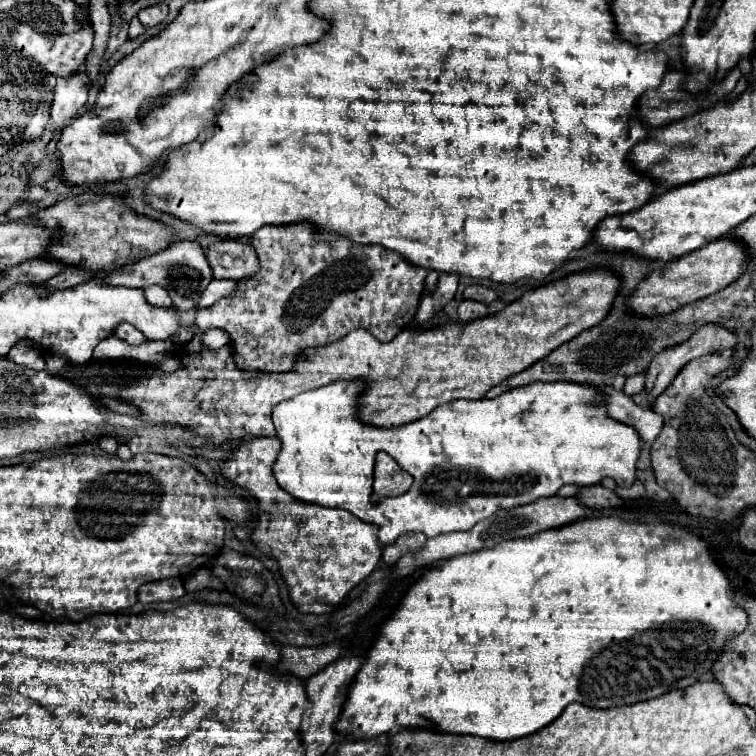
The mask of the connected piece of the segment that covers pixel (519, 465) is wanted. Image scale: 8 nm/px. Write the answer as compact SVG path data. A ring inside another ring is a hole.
M336 380L324 388L316 388L312 392L294 396L292 400L280 402L274 408L274 426L278 438L282 440L282 450L274 464L274 476L278 484L296 500L342 508L364 522L378 524L378 538L382 544L392 544L400 534L410 530L424 532L428 538L458 530L470 530L480 520L492 516L498 508L510 510L512 506L524 506L524 502L552 496L564 484L592 486L600 484L600 480L610 476L616 480L618 486L628 488L636 480L636 464L642 454L642 438L636 428L608 416L608 402L598 386L578 382L532 382L528 386L510 388L492 400L452 400L438 406L420 420L388 430L364 424L356 418L364 388L368 388L366 380ZM378 450L388 452L398 462L398 466L414 478L414 484L404 496L388 496L372 504L370 498L374 494L373 470ZM436 468L444 472L474 472L480 476L482 484L506 482L508 492L474 492L468 498L456 498L454 502L436 500L436 496L428 490L428 486L432 486L432 472Z

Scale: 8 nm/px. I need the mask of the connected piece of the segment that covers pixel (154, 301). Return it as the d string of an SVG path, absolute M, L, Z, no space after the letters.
M148 286L148 288L144 290L144 294L146 294L146 298L148 298L148 302L150 302L152 306L170 306L170 304L172 304L168 292L166 292L162 286Z

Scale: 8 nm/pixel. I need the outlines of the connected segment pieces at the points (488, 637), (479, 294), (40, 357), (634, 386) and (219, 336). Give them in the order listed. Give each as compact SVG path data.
M616 516L582 518L568 526L560 526L558 530L544 530L528 538L504 540L488 550L454 556L440 568L426 572L408 590L394 616L382 626L382 632L372 646L368 660L362 664L348 690L348 700L336 730L352 738L374 738L392 732L392 722L394 726L426 728L428 720L436 730L448 734L474 734L490 740L522 738L554 722L572 702L580 702L592 708L612 708L650 700L674 688L688 688L700 682L700 678L704 680L710 674L716 658L724 652L724 644L732 642L736 634L744 632L746 624L748 612L736 602L736 588L730 582L726 570L714 560L706 540L698 534L692 534L690 528L674 526L668 522L632 522Z
M480 284L470 286L470 288L464 290L464 298L472 298L472 300L480 300L480 302L490 300L490 296L496 296L496 292L486 288L486 286L480 286Z
M18 342L10 354L6 354L8 360L20 364L20 366L28 366L28 368L44 368L44 354L40 350L30 348L30 342Z
M646 372L634 374L632 378L628 378L628 380L626 380L624 392L626 392L628 396L634 396L636 392L642 392L642 390L644 390L644 384L646 384Z
M210 329L203 334L202 342L204 342L204 346L208 346L208 348L220 348L228 345L230 339L228 334L223 330Z

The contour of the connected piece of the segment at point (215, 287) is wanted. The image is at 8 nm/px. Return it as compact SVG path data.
M212 280L208 284L208 288L204 290L200 302L198 302L198 308L206 308L206 306L212 306L216 304L220 298L226 298L228 294L234 294L238 282L236 280Z

